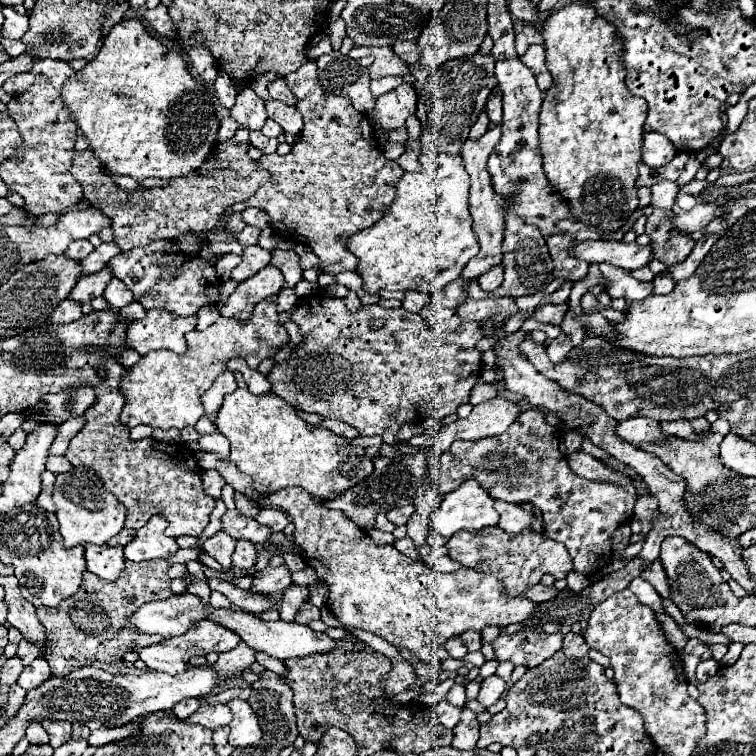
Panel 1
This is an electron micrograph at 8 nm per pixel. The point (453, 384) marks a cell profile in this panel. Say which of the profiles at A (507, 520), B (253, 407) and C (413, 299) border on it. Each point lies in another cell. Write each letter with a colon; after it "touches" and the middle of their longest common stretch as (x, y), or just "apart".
A: apart
B: touches (284, 400)
C: touches (410, 310)

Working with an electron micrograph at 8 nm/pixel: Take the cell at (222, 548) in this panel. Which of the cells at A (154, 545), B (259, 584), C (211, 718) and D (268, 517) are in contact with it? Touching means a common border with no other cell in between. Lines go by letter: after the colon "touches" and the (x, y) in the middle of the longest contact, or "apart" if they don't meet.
A: apart
B: apart
C: apart
D: apart

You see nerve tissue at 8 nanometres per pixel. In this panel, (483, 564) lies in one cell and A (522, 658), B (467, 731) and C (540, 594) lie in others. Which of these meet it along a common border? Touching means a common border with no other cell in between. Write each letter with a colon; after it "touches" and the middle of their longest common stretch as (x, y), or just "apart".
A: apart
B: apart
C: touches (531, 587)

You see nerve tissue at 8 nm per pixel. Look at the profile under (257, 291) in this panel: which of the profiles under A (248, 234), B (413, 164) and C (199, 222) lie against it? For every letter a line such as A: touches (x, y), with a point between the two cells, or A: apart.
A: apart
B: apart
C: apart

